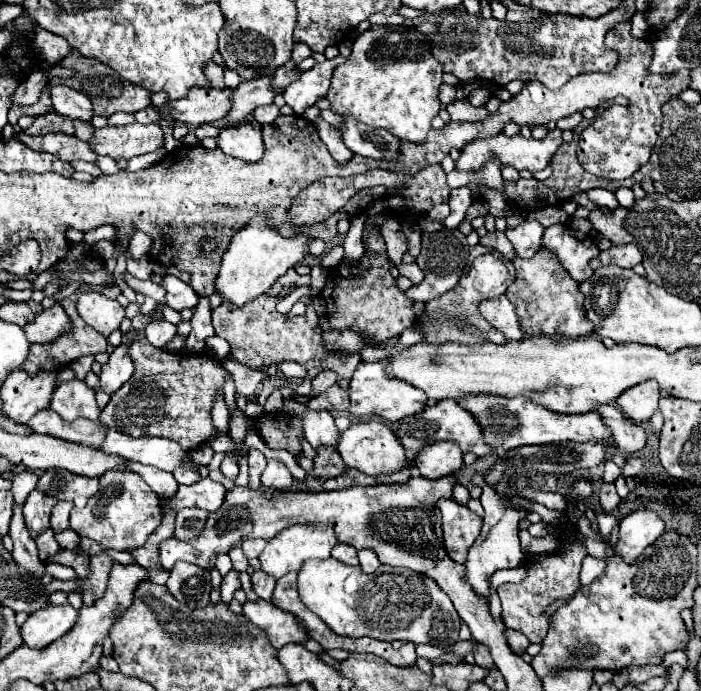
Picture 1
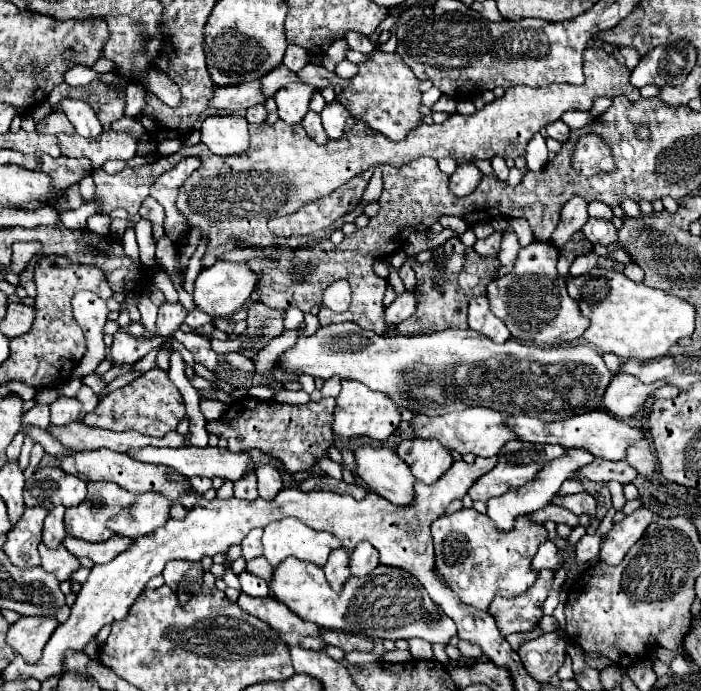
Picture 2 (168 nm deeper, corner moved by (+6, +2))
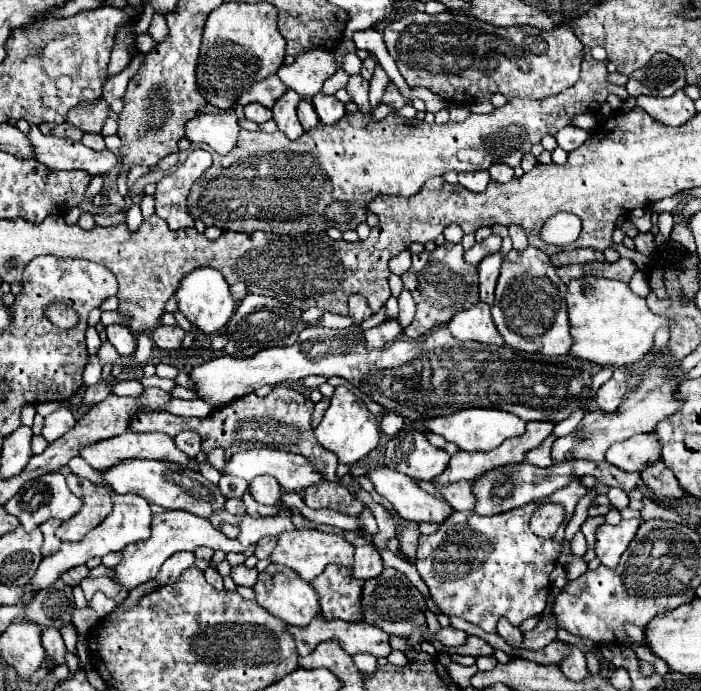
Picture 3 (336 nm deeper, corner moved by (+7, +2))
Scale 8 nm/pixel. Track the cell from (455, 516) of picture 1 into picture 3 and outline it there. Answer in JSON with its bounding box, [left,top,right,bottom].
[416,479,586,633]

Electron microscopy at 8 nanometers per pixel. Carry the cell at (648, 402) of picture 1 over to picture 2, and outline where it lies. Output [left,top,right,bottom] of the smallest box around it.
[603,373,665,419]

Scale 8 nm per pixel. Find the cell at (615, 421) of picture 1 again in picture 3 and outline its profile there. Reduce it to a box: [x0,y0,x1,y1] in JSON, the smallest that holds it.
[640,461,684,499]

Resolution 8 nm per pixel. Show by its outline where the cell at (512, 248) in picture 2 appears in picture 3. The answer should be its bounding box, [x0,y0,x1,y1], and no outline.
[478,251,504,303]

